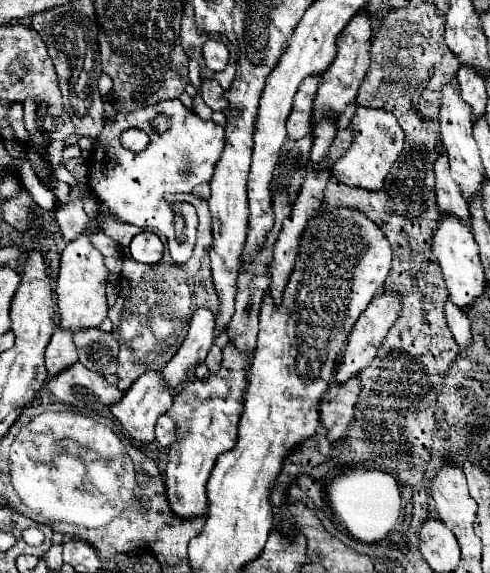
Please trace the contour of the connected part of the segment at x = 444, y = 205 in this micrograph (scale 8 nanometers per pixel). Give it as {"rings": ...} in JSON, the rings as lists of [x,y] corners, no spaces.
{"rings":[[[442,153],[438,157],[438,161],[434,163],[434,171],[436,171],[436,203],[438,203],[438,211],[440,213],[450,211],[462,223],[468,223],[470,221],[468,203],[462,199],[462,193],[458,191],[458,185],[454,183],[454,179],[450,175],[446,153]]]}

